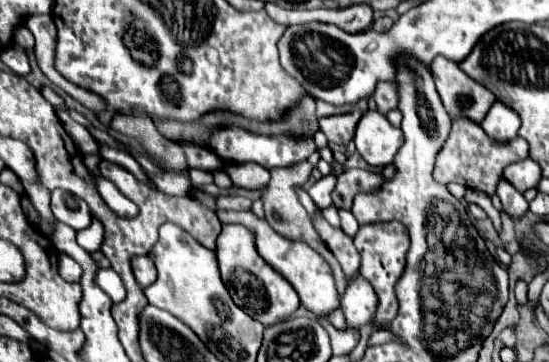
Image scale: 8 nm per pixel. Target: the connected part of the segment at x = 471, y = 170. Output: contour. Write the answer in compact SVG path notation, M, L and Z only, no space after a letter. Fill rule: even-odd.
M459 118L459 120L453 120L449 138L441 148L441 152L437 154L435 180L441 184L459 182L463 186L483 190L489 196L493 196L497 190L497 182L501 180L503 168L513 162L525 160L527 156L529 156L529 144L523 138L513 138L511 142L495 142L481 130L479 124L467 118Z

